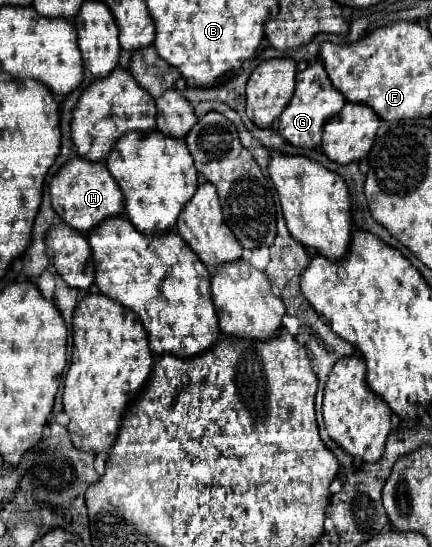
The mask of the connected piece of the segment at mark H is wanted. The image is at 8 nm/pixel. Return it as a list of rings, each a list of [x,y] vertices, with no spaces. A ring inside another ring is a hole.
[[[84,157],[70,159],[58,171],[58,175],[54,175],[50,183],[50,197],[52,197],[52,207],[56,215],[62,219],[62,223],[66,223],[68,227],[72,227],[82,235],[98,227],[102,221],[124,213],[124,195],[114,177],[110,175],[110,171],[106,169],[106,165],[86,161]]]

